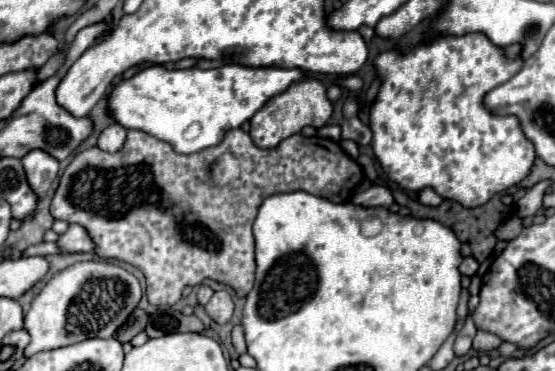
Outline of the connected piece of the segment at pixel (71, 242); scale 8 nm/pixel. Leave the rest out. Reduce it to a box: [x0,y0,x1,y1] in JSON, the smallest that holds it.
[56,224,94,254]

